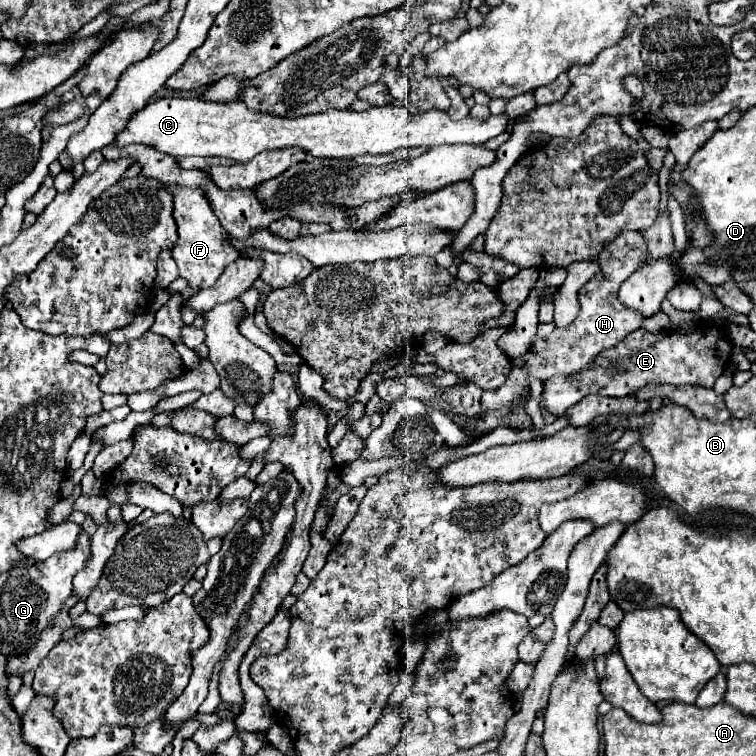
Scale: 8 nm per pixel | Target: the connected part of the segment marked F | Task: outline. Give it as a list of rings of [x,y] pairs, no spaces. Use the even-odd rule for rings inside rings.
[[[169,186],[169,190],[173,194],[173,218],[179,232],[179,240],[175,242],[171,252],[179,266],[179,272],[193,290],[211,287],[222,274],[223,268],[227,268],[227,256],[239,256],[239,252],[227,242],[231,236],[229,232],[225,232],[225,228],[221,228],[221,222],[215,216],[203,188]]]

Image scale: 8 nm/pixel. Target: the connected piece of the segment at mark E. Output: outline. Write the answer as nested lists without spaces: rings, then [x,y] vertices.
[[[705,322],[691,334],[681,334],[673,330],[651,334],[645,330],[635,330],[615,348],[601,352],[595,358],[595,364],[591,364],[589,370],[579,372],[579,376],[551,378],[541,394],[541,406],[553,416],[563,416],[563,412],[569,406],[577,404],[581,398],[589,394],[619,398],[619,396],[629,396],[649,384],[671,384],[671,386],[695,384],[711,388],[727,368],[731,350],[733,342],[725,334],[725,330]]]

